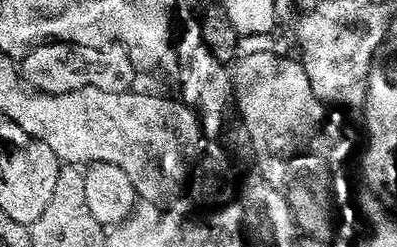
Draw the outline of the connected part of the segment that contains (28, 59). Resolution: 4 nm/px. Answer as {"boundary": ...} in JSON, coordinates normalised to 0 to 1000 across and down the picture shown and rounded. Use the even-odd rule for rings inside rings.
{"boundary":[[[116,166],[111,182],[88,182],[53,235],[53,308],[71,348],[101,377],[171,377],[204,352],[244,352],[254,368],[322,372],[345,308],[345,283],[320,219],[320,194],[297,174],[267,182],[196,182],[171,166]]]}

